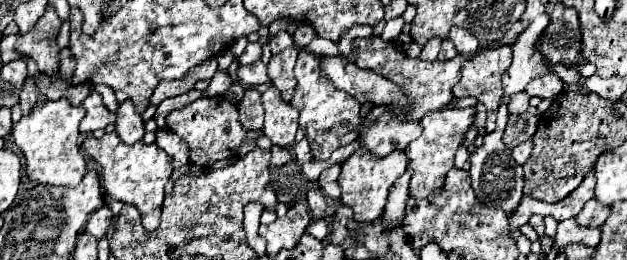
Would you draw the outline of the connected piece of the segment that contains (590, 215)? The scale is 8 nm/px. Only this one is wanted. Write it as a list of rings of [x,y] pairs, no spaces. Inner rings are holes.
[[[591,199],[585,203],[585,207],[581,209],[581,213],[575,219],[581,227],[601,227],[605,223],[605,219],[609,217],[609,213],[611,213],[611,205]]]

